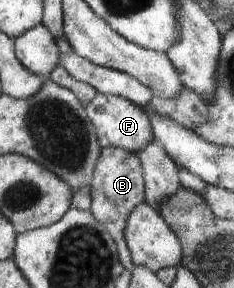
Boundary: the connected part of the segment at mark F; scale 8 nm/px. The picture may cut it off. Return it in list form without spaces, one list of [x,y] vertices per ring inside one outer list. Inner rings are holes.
[[[97,93],[86,109],[90,120],[94,123],[102,149],[120,147],[131,153],[141,153],[156,140],[156,135],[146,110],[141,106],[136,106],[128,99],[116,95]]]

